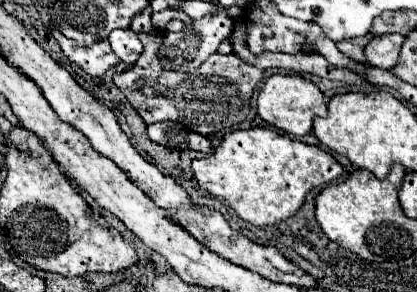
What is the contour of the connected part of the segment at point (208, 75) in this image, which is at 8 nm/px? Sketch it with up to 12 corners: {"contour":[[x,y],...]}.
{"contour":[[164,32],[114,84],[146,124],[210,136],[246,120],[262,70],[218,52],[164,70]]}

